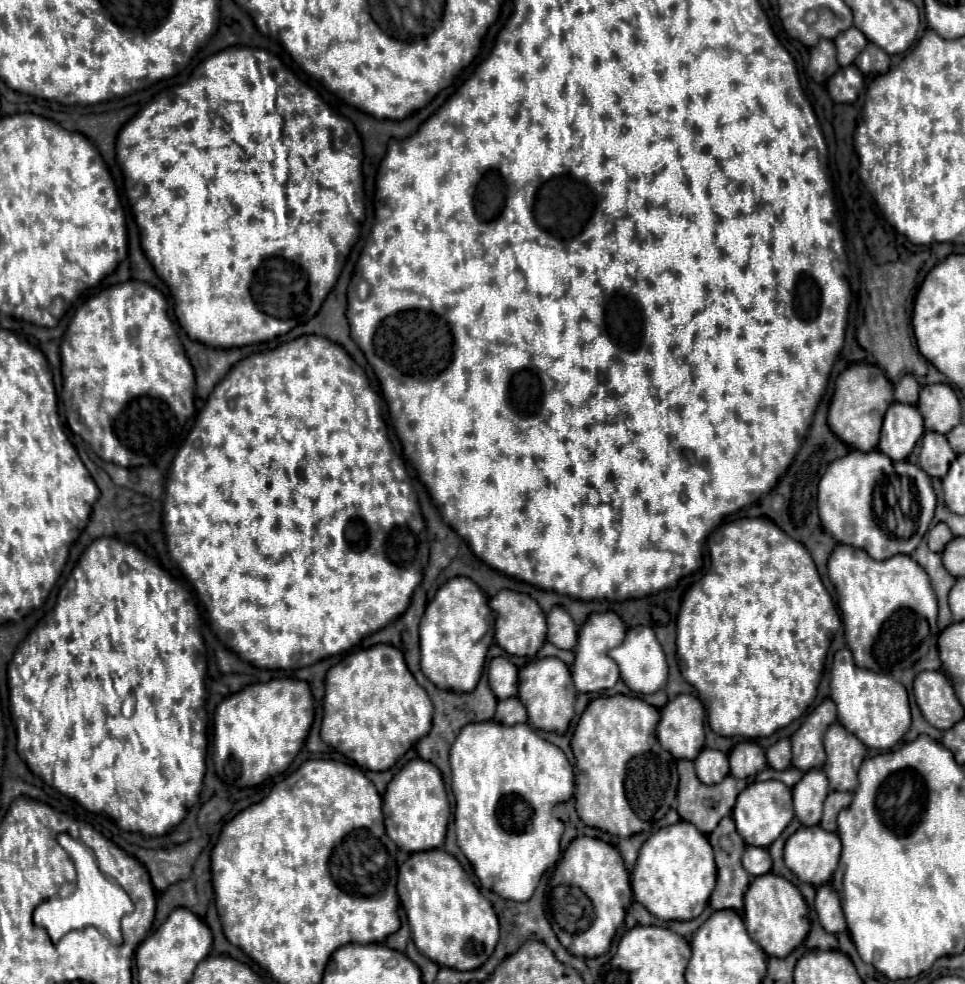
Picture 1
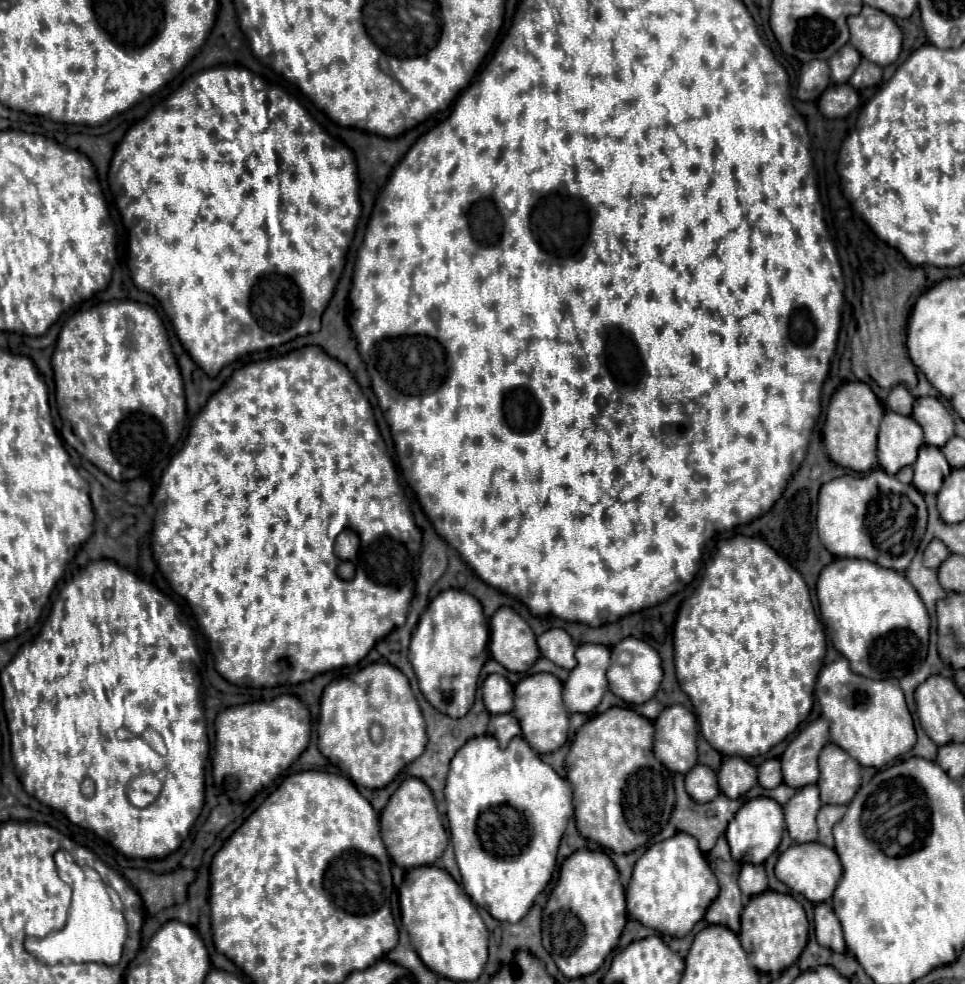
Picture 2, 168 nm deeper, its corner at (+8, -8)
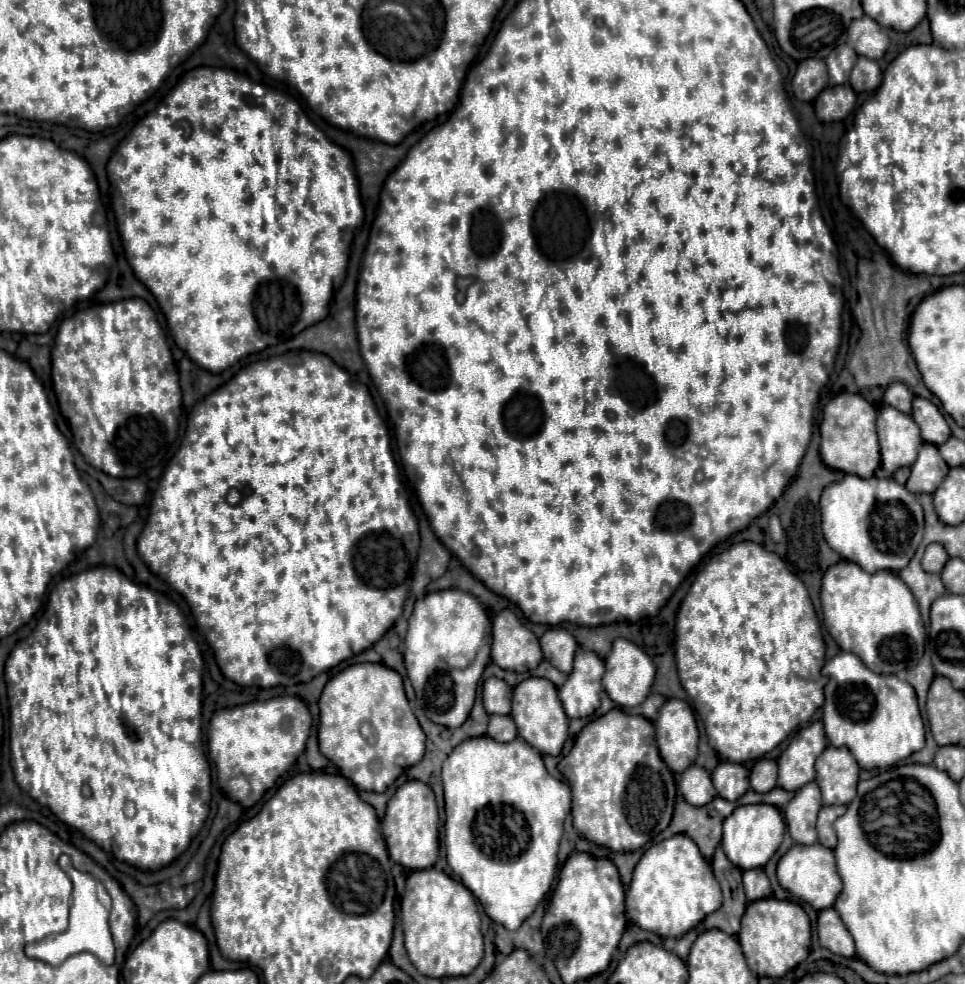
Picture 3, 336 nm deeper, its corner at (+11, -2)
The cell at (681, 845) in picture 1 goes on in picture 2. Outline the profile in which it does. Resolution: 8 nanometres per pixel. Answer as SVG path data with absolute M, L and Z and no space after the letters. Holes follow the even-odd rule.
M677 833L671 839L651 845L637 859L631 883L627 887L627 911L633 919L637 919L641 925L649 929L655 929L671 937L685 937L695 927L695 923L705 917L707 905L711 905L711 901L715 901L717 895L719 895L719 883L715 881L715 875L711 873L711 867L707 865L695 837L687 833Z

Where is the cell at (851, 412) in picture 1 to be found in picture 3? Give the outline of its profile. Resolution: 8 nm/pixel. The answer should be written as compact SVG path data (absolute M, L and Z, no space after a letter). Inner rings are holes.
M842 391L826 403L820 435L822 435L820 455L830 469L854 473L860 477L874 475L874 469L880 465L880 449L878 449L878 435L876 435L876 407L868 403L860 393Z

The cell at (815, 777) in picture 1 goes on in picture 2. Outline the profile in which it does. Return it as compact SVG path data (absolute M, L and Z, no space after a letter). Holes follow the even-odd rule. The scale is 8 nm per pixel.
M807 785L799 789L789 803L783 807L787 831L795 843L817 841L817 823L815 817L821 809L817 785Z

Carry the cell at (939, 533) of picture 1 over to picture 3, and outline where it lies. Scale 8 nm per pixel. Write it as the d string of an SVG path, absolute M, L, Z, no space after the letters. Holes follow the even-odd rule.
M930 543L924 551L924 557L922 557L922 567L924 571L928 573L940 573L944 563L948 561L948 553L944 551L944 547L940 543Z

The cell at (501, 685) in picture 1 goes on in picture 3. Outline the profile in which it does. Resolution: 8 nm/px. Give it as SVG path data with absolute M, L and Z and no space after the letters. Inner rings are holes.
M490 677L482 685L482 699L484 699L484 707L490 715L492 713L508 715L510 705L512 705L512 687L502 679Z

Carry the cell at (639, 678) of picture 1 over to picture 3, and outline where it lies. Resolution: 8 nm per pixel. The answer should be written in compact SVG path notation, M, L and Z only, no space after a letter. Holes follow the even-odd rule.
M620 637L620 639L614 641L612 651L608 653L608 657L604 661L606 661L606 673L604 673L604 679L602 679L602 687L606 689L610 699L620 707L640 705L646 699L646 695L650 693L650 687L654 683L656 667L652 663L652 659L636 643Z

